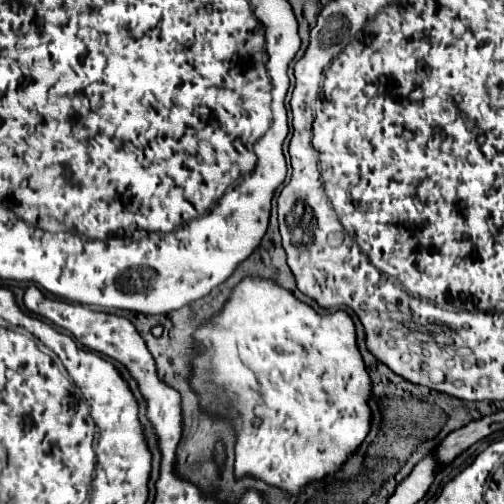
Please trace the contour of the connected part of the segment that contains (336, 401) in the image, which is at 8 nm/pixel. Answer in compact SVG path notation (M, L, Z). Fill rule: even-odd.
M247 276L231 290L223 310L207 324L199 326L195 338L197 344L201 344L199 348L203 348L199 350L199 368L205 368L205 372L199 372L195 366L189 386L199 394L199 404L207 410L223 412L227 410L229 398L233 408L231 412L237 414L233 416L233 422L237 422L233 426L235 432L243 432L247 426L251 426L251 430L245 430L245 434L235 434L237 480L249 476L263 480L287 494L301 494L307 484L323 480L327 474L339 470L347 458L359 450L369 434L373 412L367 400L373 394L373 386L365 370L363 356L357 348L355 324L345 310L317 314L309 304L297 300L275 280Z

